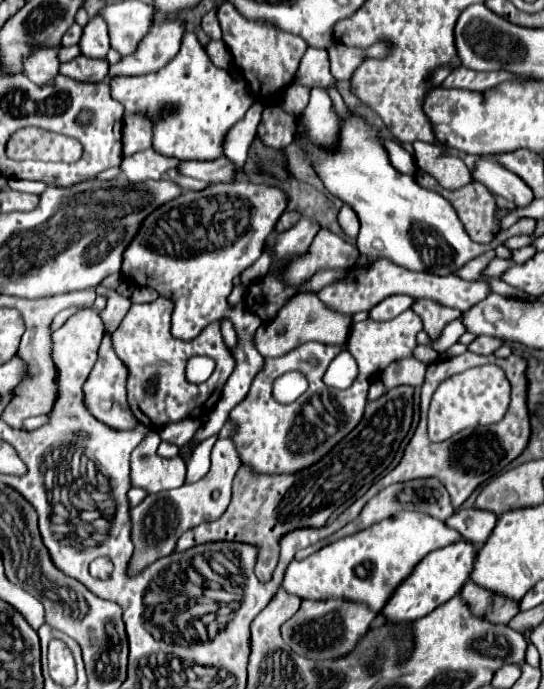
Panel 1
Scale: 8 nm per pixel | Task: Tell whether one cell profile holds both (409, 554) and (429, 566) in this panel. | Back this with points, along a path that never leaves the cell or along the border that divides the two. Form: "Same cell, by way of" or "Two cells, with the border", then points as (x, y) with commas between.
Two cells, with the border (401, 582), (410, 575), (414, 567), (425, 556), (428, 556), (432, 551), (436, 551), (436, 549), (443, 549), (448, 546)

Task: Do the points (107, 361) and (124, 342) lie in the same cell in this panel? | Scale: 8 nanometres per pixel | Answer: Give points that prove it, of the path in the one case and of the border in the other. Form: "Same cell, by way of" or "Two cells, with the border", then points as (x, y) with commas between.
Two cells, with the border (111, 334), (113, 350), (128, 370), (127, 383), (125, 384), (127, 402), (139, 424)

